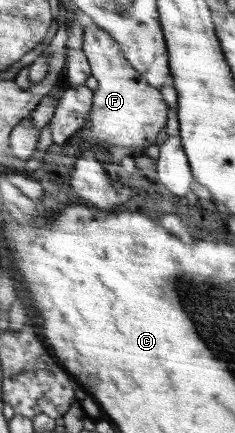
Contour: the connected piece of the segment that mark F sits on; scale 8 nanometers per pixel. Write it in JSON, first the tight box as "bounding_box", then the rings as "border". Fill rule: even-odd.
{"bounding_box":[74,24,168,154],"border":[[[90,24],[85,27],[82,50],[98,86],[94,90],[89,119],[74,136],[105,148],[107,145],[129,147],[135,149],[136,154],[155,145],[155,138],[166,127],[168,119],[168,106],[159,89],[148,84],[146,78],[127,61],[118,43],[98,25]]]}

